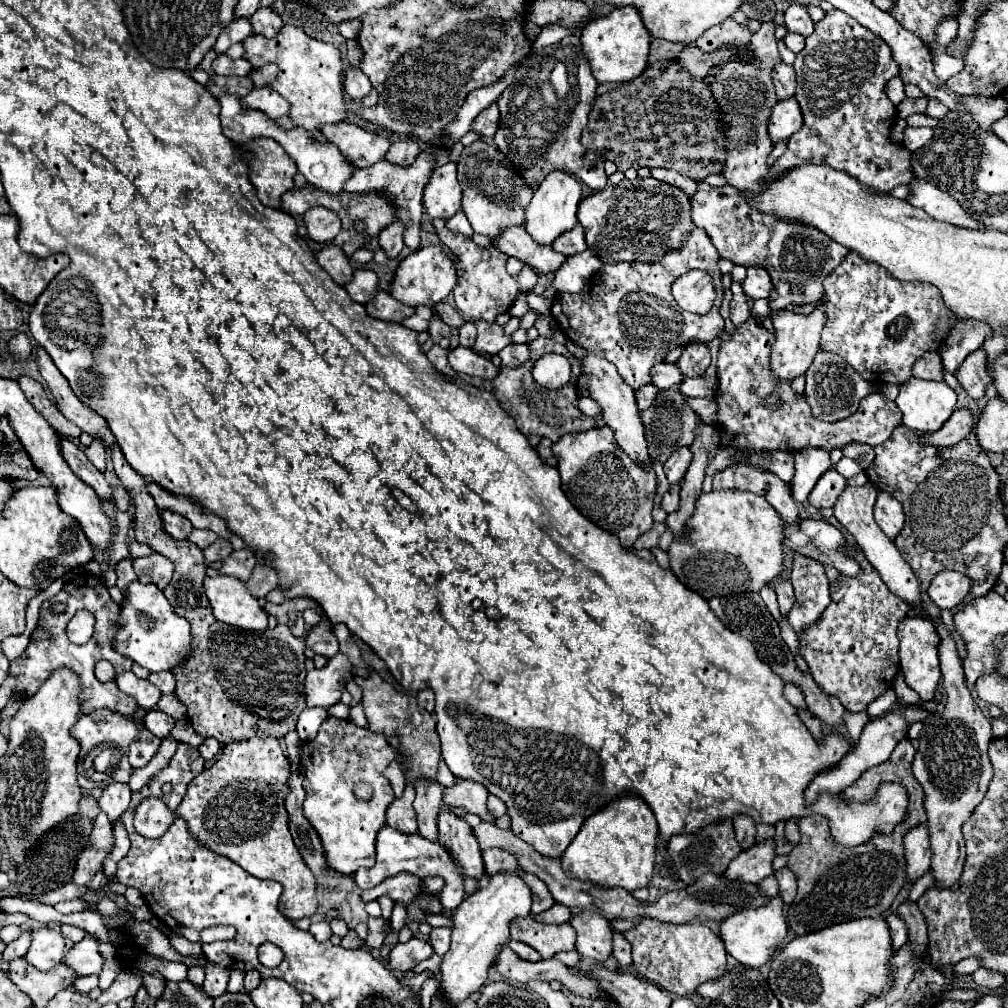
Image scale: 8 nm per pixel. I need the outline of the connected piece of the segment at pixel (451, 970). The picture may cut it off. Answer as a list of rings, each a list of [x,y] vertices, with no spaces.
[[[502,872],[494,874],[488,878],[488,886],[480,888],[480,892],[468,896],[460,908],[456,908],[452,920],[454,920],[454,930],[452,930],[452,944],[446,956],[442,958],[442,982],[440,990],[444,996],[452,1002],[458,1004],[464,998],[468,998],[472,992],[476,992],[484,982],[488,968],[494,964],[496,954],[500,952],[502,944],[510,940],[510,920],[516,916],[526,916],[530,914],[530,890],[528,886],[518,878],[516,872]]]

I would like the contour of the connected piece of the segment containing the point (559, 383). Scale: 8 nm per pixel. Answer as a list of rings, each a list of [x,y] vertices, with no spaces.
[[[550,352],[536,360],[536,364],[532,368],[532,376],[538,386],[548,388],[548,390],[558,390],[568,384],[570,376],[572,376],[572,366],[566,356]]]

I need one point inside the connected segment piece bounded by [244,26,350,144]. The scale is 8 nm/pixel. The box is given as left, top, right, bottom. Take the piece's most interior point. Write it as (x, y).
(311, 77)

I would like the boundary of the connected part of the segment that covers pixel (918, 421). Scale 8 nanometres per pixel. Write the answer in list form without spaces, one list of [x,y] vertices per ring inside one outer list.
[[[910,378],[904,384],[900,384],[900,394],[894,402],[902,412],[904,426],[908,426],[910,430],[918,430],[918,432],[936,432],[952,416],[954,406],[956,406],[956,392],[946,382]]]

